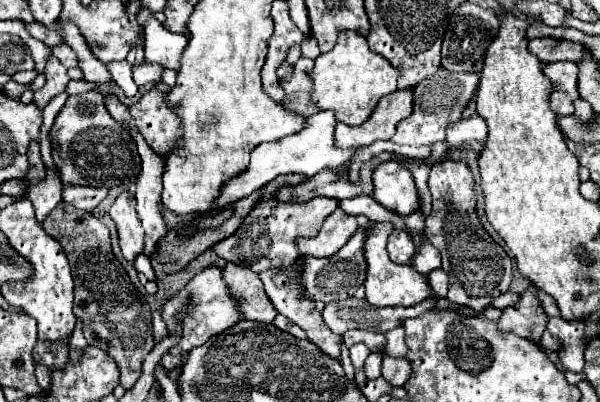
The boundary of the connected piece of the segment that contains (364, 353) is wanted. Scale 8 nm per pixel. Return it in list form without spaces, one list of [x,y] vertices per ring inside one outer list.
[[[356,343],[350,347],[350,357],[352,357],[354,367],[364,367],[364,361],[368,355],[370,355],[370,349],[364,343]]]

